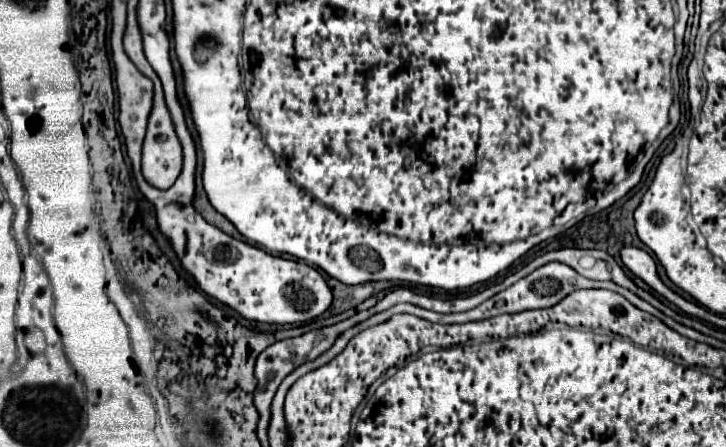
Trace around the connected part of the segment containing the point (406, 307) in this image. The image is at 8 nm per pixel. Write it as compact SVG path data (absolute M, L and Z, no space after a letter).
M548 263L536 271L532 271L530 275L526 275L524 279L520 279L518 283L514 283L512 287L500 291L498 295L490 297L486 303L478 305L476 309L470 309L466 313L450 313L450 315L440 315L440 313L434 313L434 311L426 311L426 309L420 309L416 305L410 305L410 303L400 303L396 307L392 307L390 311L382 311L370 319L366 319L364 323L356 325L358 331L364 331L368 327L374 327L374 325L380 325L384 321L388 321L392 315L398 315L398 313L412 313L412 315L418 315L426 321L436 321L436 323L468 323L468 321L482 321L482 319L490 319L490 317L496 317L496 315L502 315L502 313L520 313L520 311L528 311L528 309L546 309L546 307L554 307L556 303L560 303L566 295L570 295L572 291L578 291L578 289L610 289L614 293L620 293L622 297L626 297L634 307L658 317L660 321L666 319L666 315L662 315L658 309L654 309L652 305L648 305L646 301L640 301L636 299L636 295L632 291L626 291L624 287L618 287L616 283L610 283L610 281L592 281L592 279L586 279L582 275L578 275L572 267L564 265L564 263Z

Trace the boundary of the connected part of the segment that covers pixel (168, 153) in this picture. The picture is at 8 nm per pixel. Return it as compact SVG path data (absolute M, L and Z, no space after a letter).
M160 79L154 81L154 111L150 115L148 121L148 133L144 139L144 151L142 151L142 173L146 177L146 181L158 189L170 189L174 185L174 181L178 179L180 171L182 171L182 143L176 135L170 111L166 107L164 101L164 91L162 91L162 83Z

